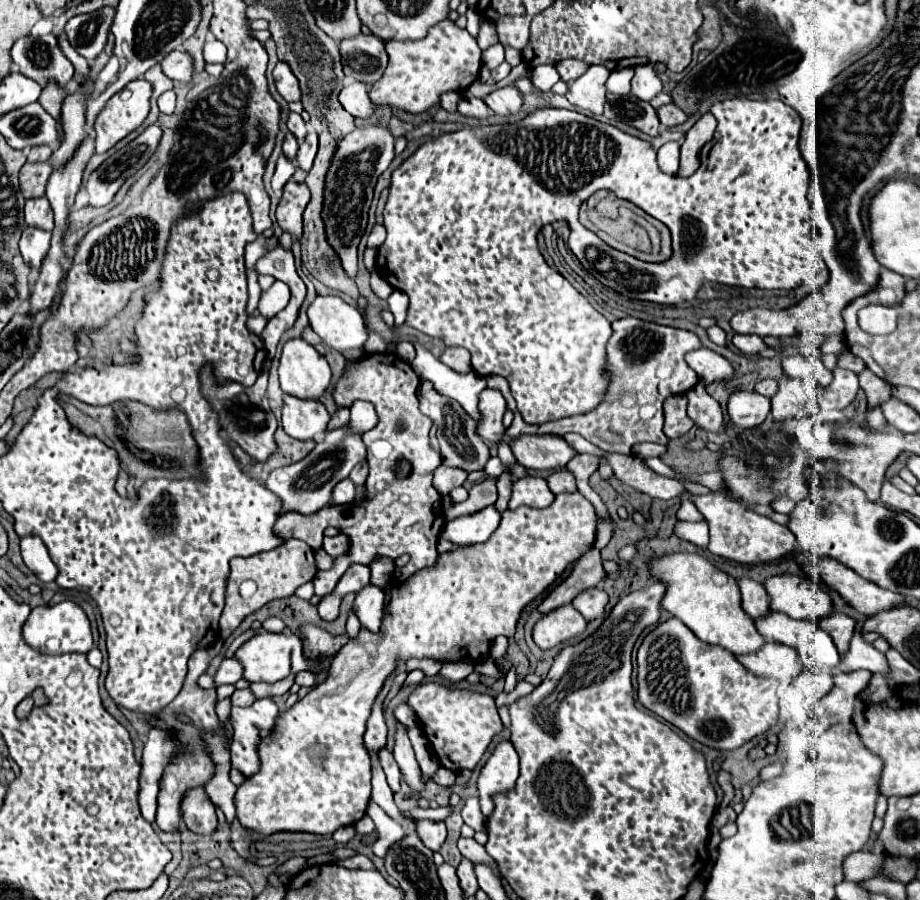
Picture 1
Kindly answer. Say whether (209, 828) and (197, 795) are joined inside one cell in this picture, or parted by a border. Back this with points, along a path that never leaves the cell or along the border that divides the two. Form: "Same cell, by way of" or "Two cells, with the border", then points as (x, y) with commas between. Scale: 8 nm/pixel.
Same cell, by way of (203, 812)

